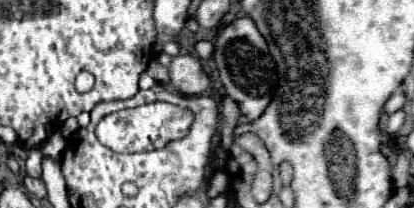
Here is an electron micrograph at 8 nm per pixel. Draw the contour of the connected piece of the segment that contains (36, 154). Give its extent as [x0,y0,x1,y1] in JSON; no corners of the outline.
[25,146,41,176]

